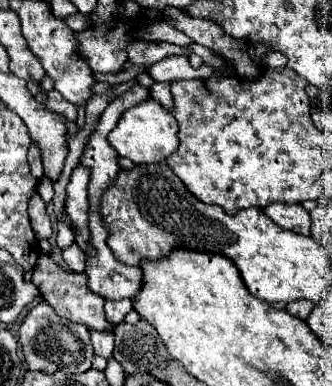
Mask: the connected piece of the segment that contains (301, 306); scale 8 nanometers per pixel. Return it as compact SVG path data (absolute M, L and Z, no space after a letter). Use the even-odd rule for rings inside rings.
M294 300L290 304L286 304L286 310L292 314L292 316L298 316L302 320L308 318L310 310L314 308L314 304L310 304L310 300Z

